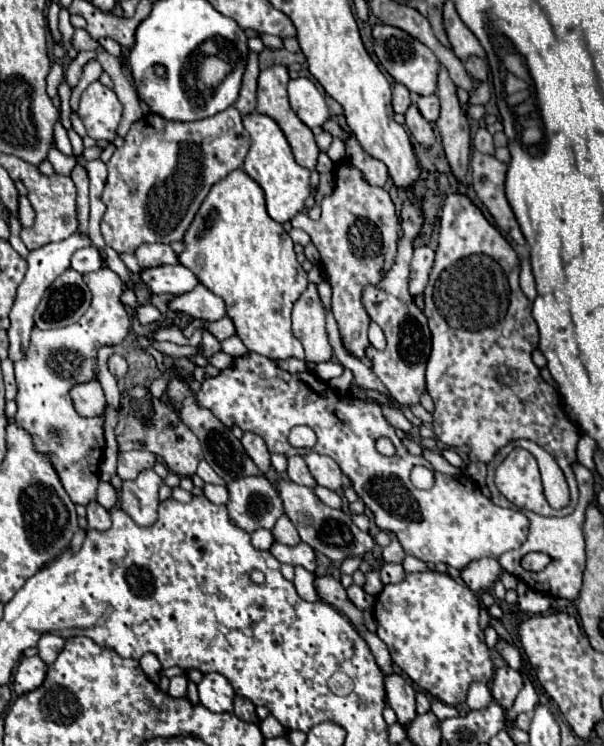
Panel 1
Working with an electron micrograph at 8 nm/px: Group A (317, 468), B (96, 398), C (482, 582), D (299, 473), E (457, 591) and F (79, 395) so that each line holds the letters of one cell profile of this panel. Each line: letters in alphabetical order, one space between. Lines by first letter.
A
B F
C
D
E

